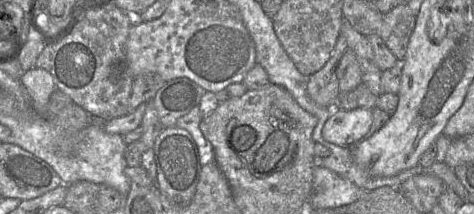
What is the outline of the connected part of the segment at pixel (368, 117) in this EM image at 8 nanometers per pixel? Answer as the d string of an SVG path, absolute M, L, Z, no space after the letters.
M364 108L333 110L322 130L322 137L335 145L354 148L372 125L372 111Z

